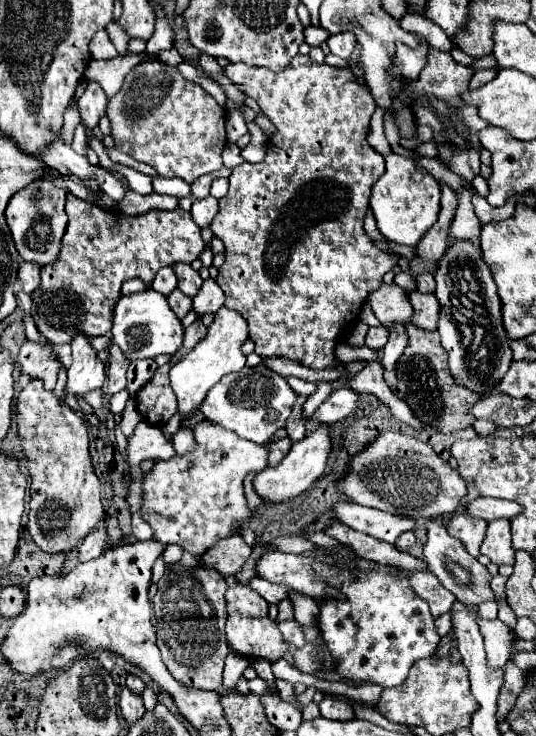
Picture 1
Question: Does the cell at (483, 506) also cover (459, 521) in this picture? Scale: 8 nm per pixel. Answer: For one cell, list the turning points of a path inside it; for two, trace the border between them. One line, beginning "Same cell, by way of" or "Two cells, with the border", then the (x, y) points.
Two cells, with the border (482, 496), (477, 497), (474, 501), (471, 501), (469, 503), (468, 512), (471, 517), (485, 519), (485, 521), (488, 522)

